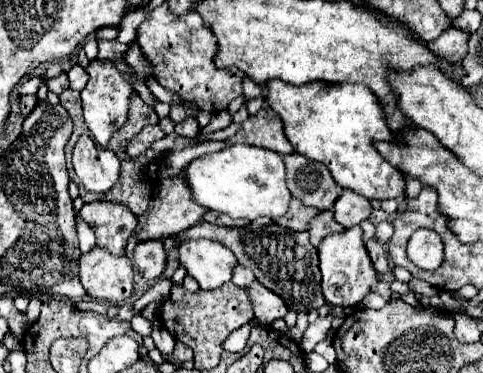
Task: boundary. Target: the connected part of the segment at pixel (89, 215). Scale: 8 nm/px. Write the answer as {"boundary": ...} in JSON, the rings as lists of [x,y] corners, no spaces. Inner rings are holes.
{"boundary":[[[90,202],[78,212],[96,232],[96,246],[106,248],[114,256],[126,254],[128,238],[138,226],[136,216],[124,206],[114,202]]]}

